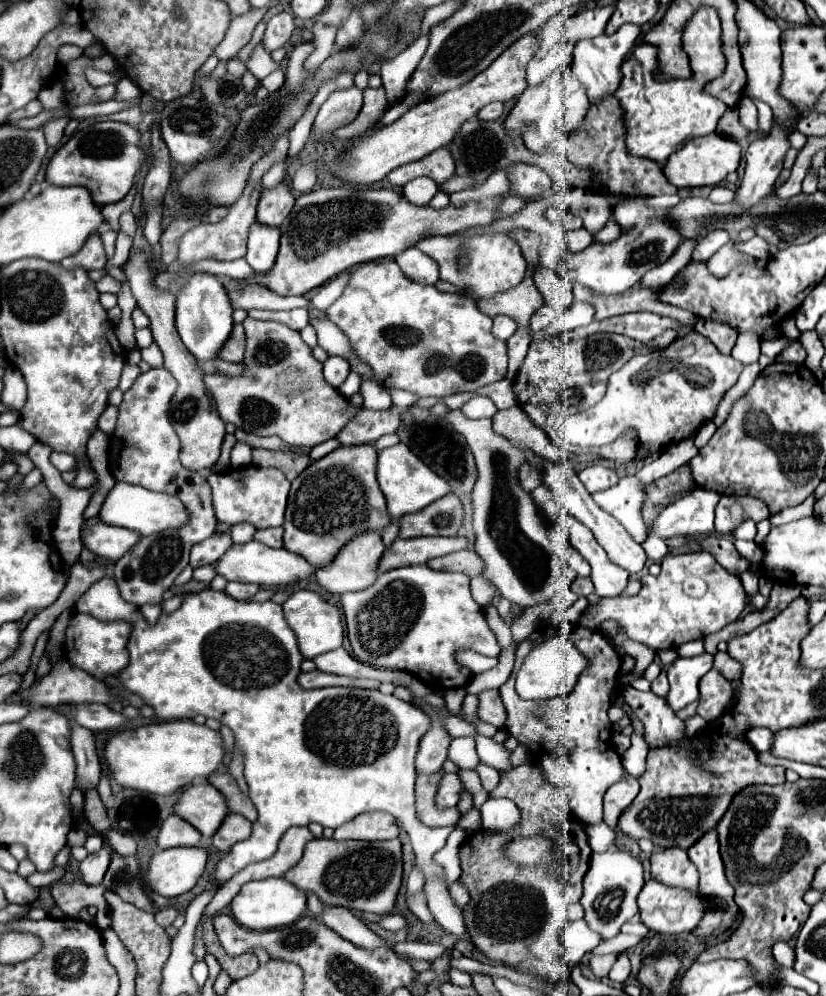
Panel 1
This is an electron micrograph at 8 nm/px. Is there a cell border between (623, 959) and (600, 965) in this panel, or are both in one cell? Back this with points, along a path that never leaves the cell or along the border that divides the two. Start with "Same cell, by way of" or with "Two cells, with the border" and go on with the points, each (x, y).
Two cells, with the border (607, 980), (609, 972), (611, 971), (613, 964), (615, 963), (616, 954)

